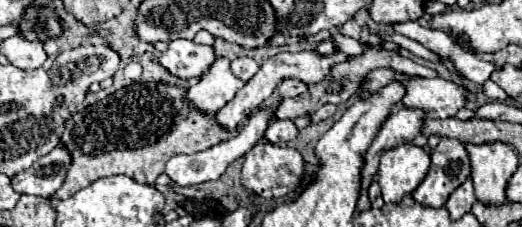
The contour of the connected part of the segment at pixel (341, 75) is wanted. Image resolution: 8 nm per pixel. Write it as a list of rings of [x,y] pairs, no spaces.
[[[368,47],[364,55],[360,57],[350,57],[350,61],[346,61],[344,65],[336,65],[336,69],[332,69],[332,73],[322,81],[322,83],[316,83],[316,85],[310,85],[306,93],[298,95],[298,97],[292,97],[292,99],[282,99],[280,105],[276,107],[274,111],[274,117],[272,121],[278,121],[278,119],[296,119],[296,117],[304,117],[304,115],[312,115],[316,109],[320,109],[324,103],[344,103],[348,101],[350,95],[354,95],[358,89],[360,89],[360,83],[362,83],[362,77],[376,69],[376,67],[392,67],[394,71],[400,71],[400,73],[408,73],[408,75],[420,75],[420,77],[436,77],[438,73],[430,67],[424,67],[424,65],[418,65],[406,57],[402,57],[400,53],[396,51],[388,51],[384,47]]]

